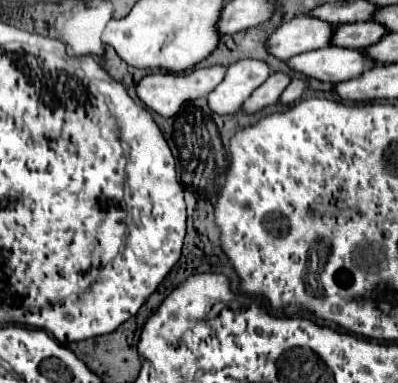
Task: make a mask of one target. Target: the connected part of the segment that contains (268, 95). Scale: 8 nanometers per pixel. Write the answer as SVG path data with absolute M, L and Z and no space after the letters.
M273 73L261 87L257 87L253 91L253 95L241 105L241 111L245 115L253 115L253 113L259 113L263 111L265 107L277 103L279 95L283 93L283 89L289 85L291 77L285 75L285 73Z

